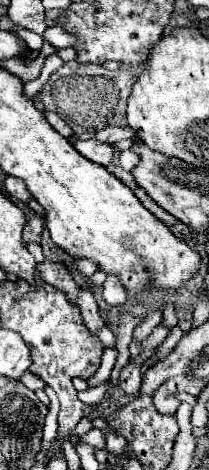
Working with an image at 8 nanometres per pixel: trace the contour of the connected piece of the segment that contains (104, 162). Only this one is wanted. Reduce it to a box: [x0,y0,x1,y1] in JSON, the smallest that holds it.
[75,138,113,166]

